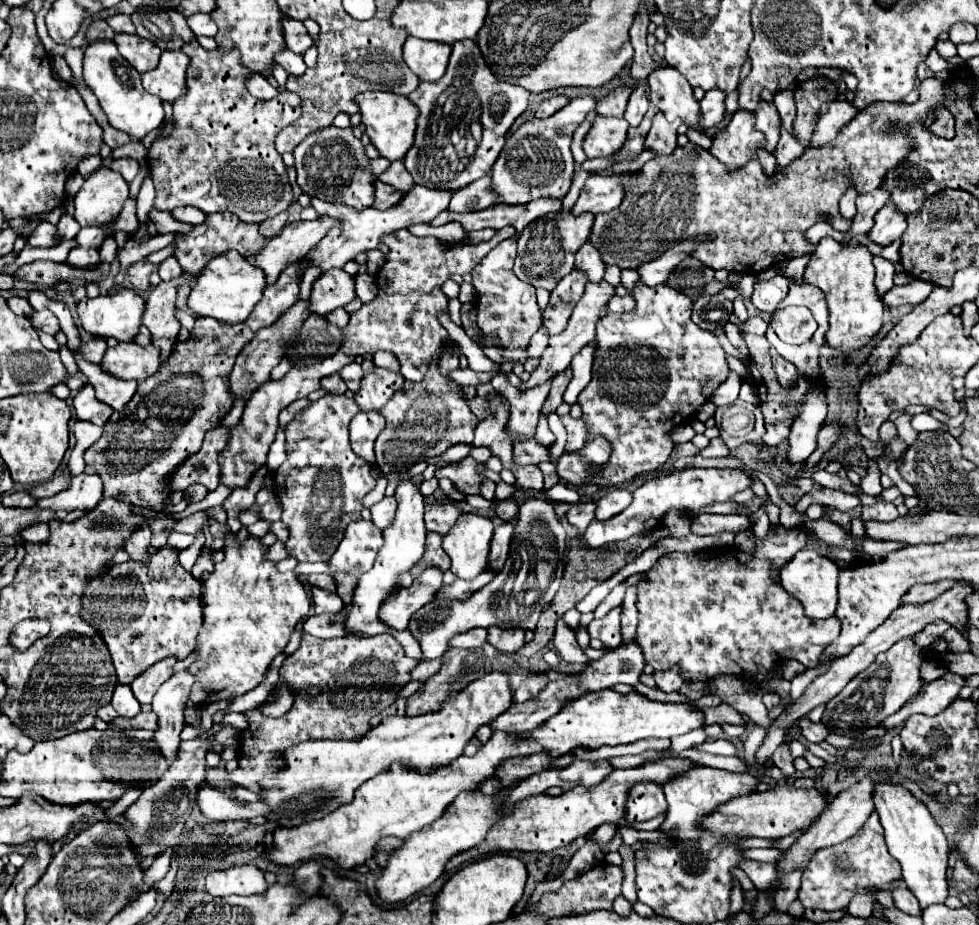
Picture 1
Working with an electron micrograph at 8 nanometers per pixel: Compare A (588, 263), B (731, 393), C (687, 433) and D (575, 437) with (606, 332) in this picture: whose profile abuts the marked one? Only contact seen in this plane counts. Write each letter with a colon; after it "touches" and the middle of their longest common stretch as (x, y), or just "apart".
A: apart
B: touches (720, 384)
C: touches (673, 428)
D: touches (586, 424)

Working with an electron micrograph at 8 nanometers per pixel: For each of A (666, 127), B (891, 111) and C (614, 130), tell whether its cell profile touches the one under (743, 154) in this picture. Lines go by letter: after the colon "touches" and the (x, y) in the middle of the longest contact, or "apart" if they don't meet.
A: apart
B: touches (743, 164)
C: apart

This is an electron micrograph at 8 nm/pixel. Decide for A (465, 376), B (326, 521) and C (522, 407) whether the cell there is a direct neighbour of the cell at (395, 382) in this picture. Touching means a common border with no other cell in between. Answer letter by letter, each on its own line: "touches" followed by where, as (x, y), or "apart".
A: apart
B: touches (356, 403)
C: apart

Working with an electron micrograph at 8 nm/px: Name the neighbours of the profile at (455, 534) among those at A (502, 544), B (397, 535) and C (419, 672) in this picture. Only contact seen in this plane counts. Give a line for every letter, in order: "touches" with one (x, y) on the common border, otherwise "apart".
A: touches (490, 545)
B: apart
C: apart

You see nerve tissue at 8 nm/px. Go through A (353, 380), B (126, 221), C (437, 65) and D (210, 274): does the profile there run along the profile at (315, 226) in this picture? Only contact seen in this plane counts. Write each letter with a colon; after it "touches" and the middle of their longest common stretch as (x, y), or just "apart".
A: apart
B: apart
C: apart
D: touches (262, 270)

